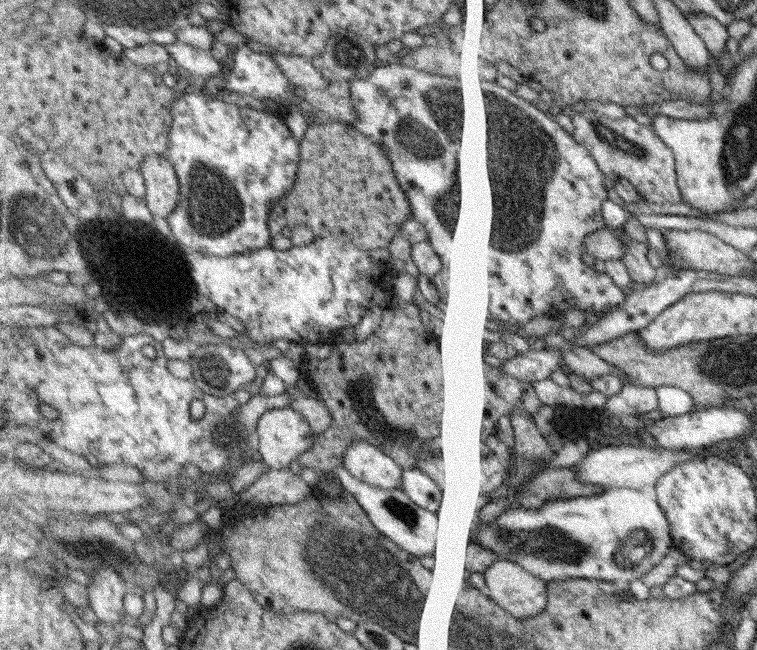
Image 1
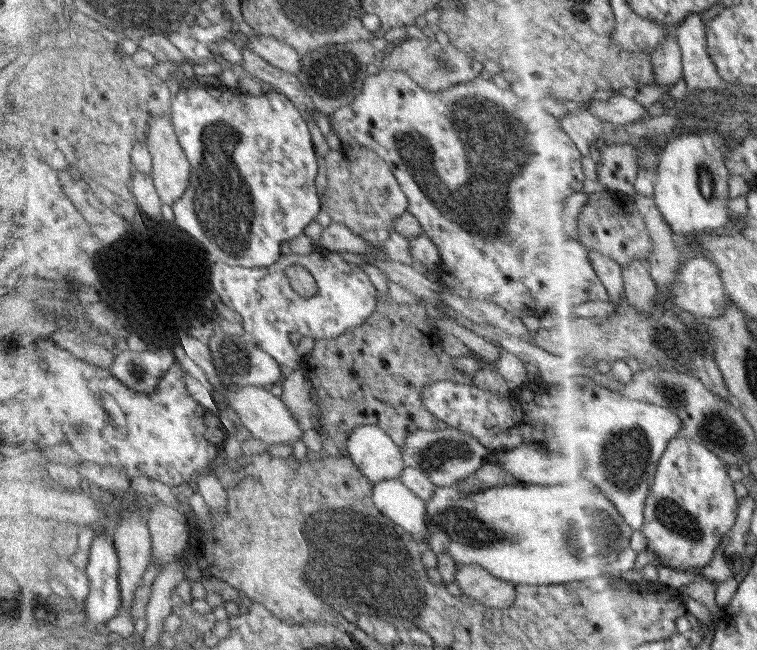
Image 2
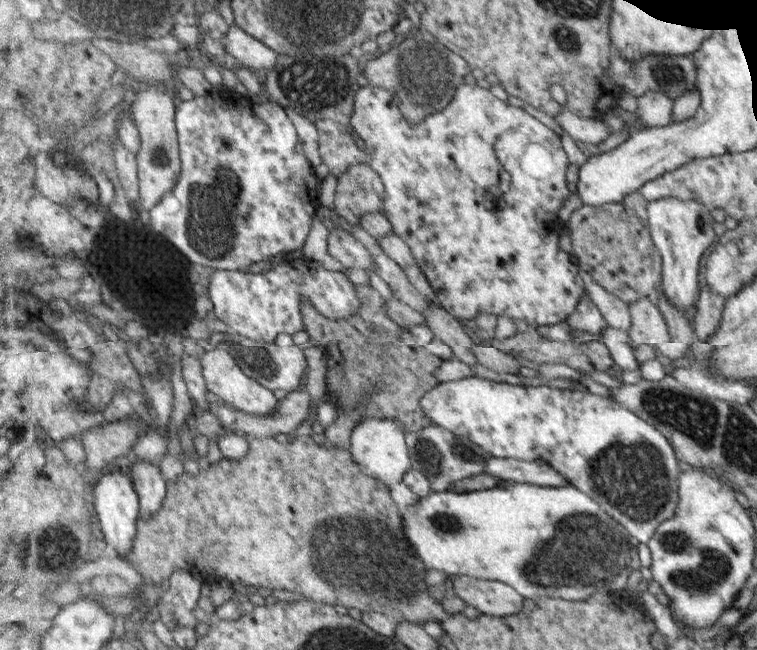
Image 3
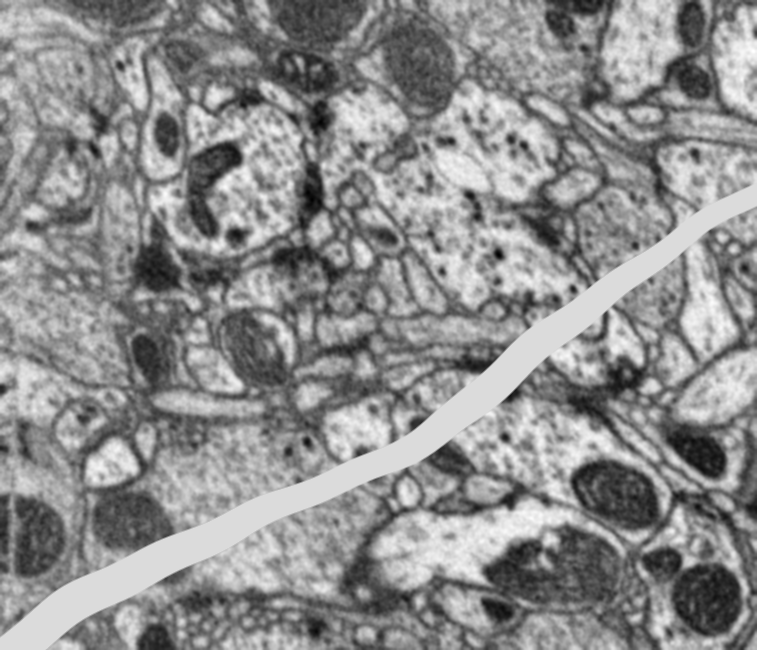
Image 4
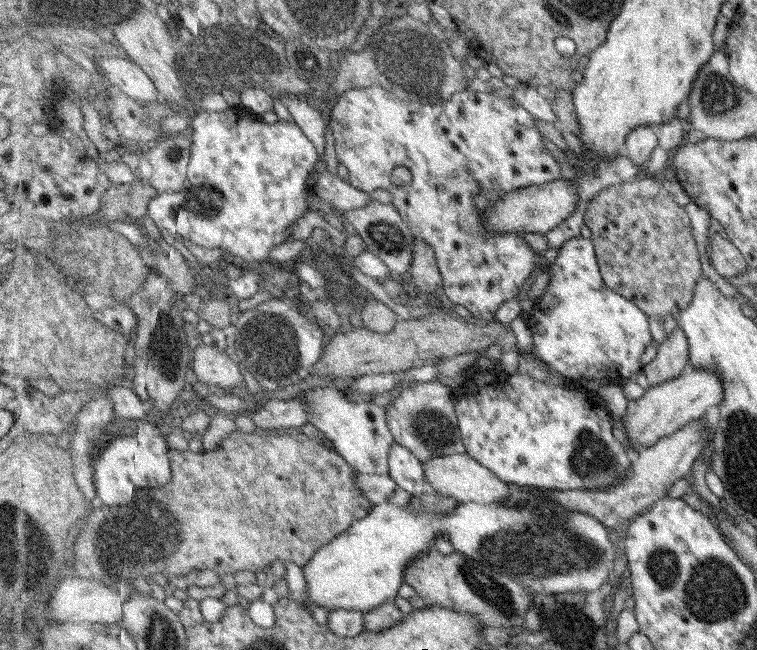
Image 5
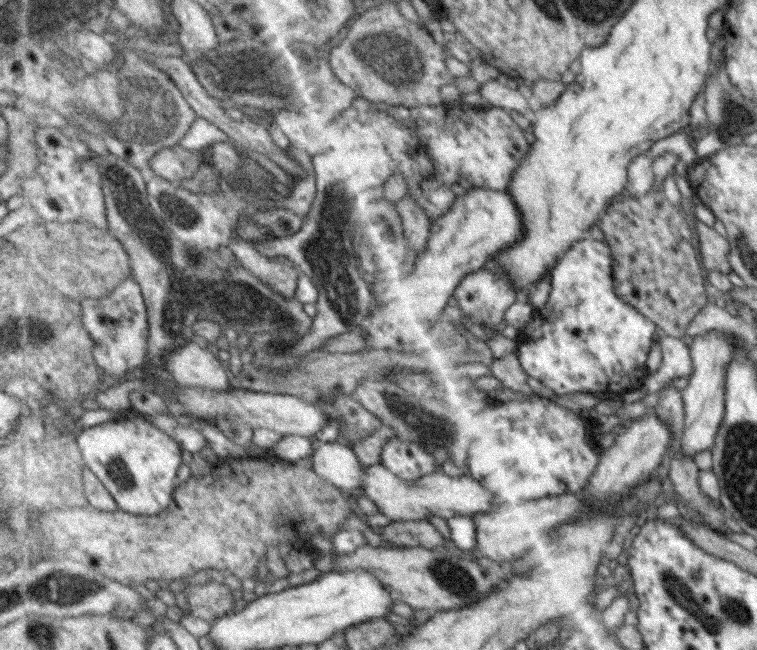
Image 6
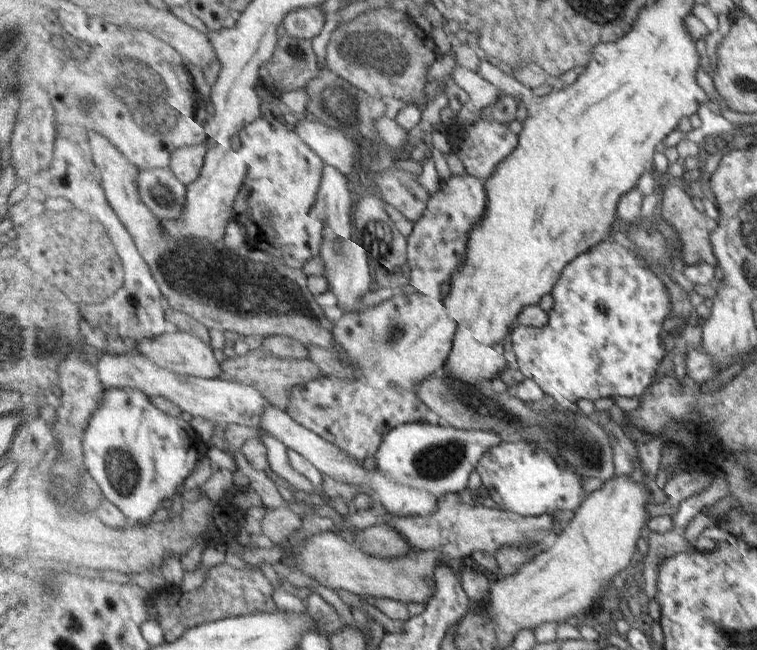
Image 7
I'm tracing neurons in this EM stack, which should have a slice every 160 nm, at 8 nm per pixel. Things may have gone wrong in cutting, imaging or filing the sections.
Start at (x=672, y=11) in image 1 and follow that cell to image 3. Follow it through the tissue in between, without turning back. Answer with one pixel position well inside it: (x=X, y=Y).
(x=655, y=110)

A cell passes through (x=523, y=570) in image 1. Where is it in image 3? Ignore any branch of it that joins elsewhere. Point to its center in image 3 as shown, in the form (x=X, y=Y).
(x=492, y=598)

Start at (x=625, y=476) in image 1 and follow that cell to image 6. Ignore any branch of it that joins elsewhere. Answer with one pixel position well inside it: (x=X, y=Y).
(x=437, y=495)

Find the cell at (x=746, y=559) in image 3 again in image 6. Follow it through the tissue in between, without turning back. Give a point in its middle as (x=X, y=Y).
(x=705, y=620)

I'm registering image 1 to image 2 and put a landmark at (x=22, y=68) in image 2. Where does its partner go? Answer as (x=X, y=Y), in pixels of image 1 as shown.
(x=0, y=51)

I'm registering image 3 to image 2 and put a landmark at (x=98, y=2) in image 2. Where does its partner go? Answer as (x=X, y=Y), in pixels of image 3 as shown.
(x=91, y=7)

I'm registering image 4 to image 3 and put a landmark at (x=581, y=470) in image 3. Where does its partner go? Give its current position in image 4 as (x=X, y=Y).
(x=579, y=483)

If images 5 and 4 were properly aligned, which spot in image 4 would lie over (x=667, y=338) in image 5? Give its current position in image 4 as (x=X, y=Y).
(x=675, y=361)

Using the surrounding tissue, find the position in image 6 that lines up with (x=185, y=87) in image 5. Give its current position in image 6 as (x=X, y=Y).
(x=189, y=85)

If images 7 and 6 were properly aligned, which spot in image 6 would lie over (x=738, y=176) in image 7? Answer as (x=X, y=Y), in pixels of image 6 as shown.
(x=743, y=177)

